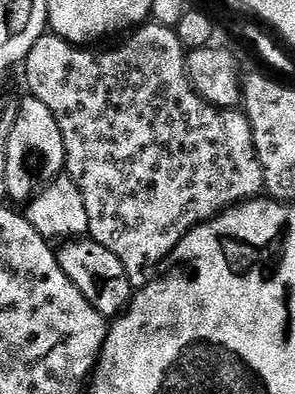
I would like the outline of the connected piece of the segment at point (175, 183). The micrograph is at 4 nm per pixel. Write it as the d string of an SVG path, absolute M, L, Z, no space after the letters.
M153 20L137 27L129 35L127 42L114 46L111 50L94 50L98 48L79 48L72 43L66 42L53 32L43 34L40 40L28 52L24 63L26 69L26 86L29 97L40 100L45 104L52 116L56 116L56 124L60 124L60 136L64 136L64 148L66 149L65 173L80 188L80 196L84 196L84 208L88 212L89 237L94 239L96 244L104 244L108 252L116 255L116 260L124 264L124 272L128 272L128 280L135 288L147 286L152 280L154 269L162 261L173 255L174 249L184 240L189 230L194 230L201 222L207 222L215 218L223 210L237 206L238 203L257 198L263 193L264 183L262 181L262 165L256 156L254 141L250 122L247 121L245 113L241 109L222 110L219 106L208 104L194 91L190 83L190 77L186 75L186 47L180 44L180 36L177 29L172 26L165 26Z

